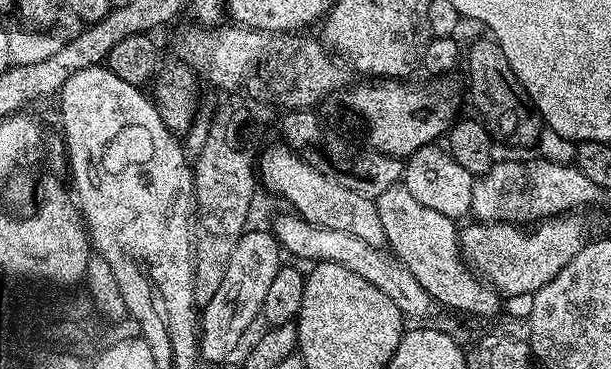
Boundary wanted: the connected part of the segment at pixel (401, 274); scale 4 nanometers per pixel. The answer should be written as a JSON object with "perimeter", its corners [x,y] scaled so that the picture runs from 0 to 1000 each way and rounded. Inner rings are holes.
{"perimeter":[[[481,577],[457,585],[447,604],[445,634],[455,650],[465,683],[476,680],[480,688],[496,699],[509,702],[511,710],[556,713],[573,737],[581,737],[588,751],[597,753],[624,794],[630,794],[635,810],[643,816],[658,851],[673,859],[692,859],[709,835],[709,813],[696,783],[689,780],[682,756],[676,751],[660,715],[635,696],[628,678],[610,669],[591,653],[576,634],[561,631],[552,621],[532,621],[499,596]]]}

